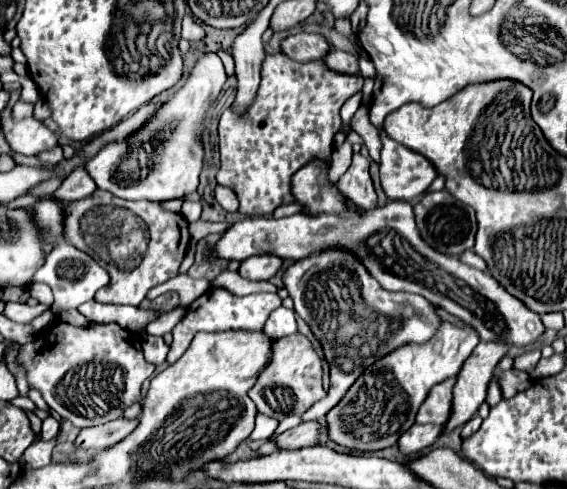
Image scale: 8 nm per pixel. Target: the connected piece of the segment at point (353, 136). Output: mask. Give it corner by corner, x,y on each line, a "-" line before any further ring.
350,131
350,134
346,136
344,144
334,148
332,152
332,158
330,158
330,180
332,182
338,182
338,178
348,170
350,166
350,160
352,160
352,144
363,142
360,136
354,132

